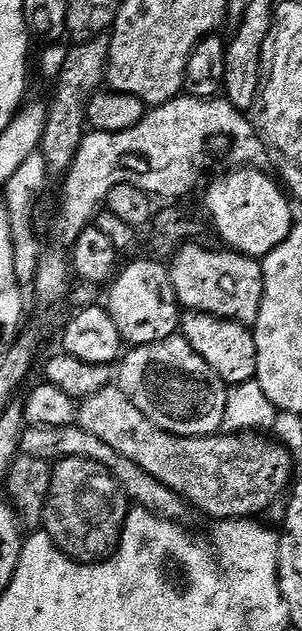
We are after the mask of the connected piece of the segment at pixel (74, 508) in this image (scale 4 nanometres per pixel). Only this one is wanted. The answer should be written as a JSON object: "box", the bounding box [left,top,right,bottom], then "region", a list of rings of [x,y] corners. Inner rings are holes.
{"box":[42,458,129,564],"region":[[[66,458],[52,464],[50,494],[44,497],[42,531],[52,539],[59,552],[64,552],[72,560],[79,560],[81,564],[99,564],[102,560],[109,560],[120,547],[120,535],[124,533],[129,511],[128,495],[98,462],[86,458]]]}

